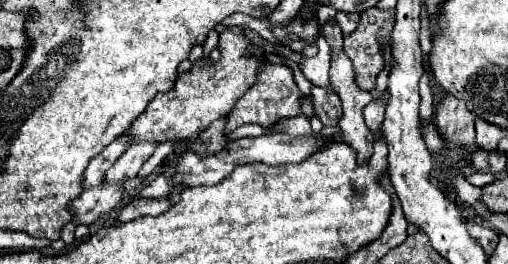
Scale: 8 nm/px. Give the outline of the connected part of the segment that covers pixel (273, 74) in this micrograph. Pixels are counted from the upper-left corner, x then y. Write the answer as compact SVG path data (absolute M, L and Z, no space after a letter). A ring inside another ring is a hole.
M267 61L263 67L257 69L257 81L255 85L247 91L245 99L243 101L243 115L227 115L227 131L233 131L237 129L239 125L245 125L245 123L257 123L261 127L267 127L267 125L273 125L277 123L279 119L285 119L285 117L295 117L301 113L297 101L301 99L301 91L297 89L297 83L293 81L293 71L283 65L283 63L271 63ZM255 95L255 105L249 103L253 101L251 97Z

